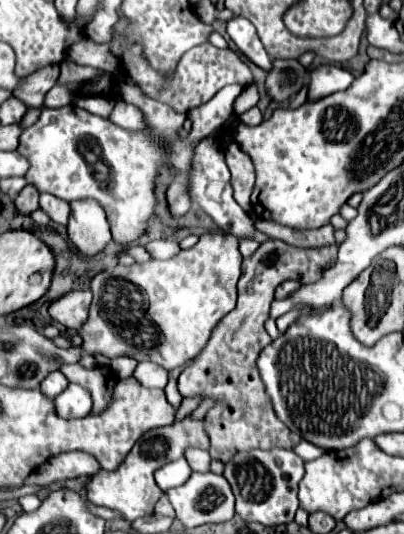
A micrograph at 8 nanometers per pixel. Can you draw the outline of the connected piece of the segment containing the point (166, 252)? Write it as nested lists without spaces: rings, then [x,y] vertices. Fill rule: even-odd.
[[[157,239],[157,241],[149,241],[145,245],[145,249],[149,251],[151,259],[169,259],[173,255],[177,255],[181,249],[179,249],[179,243],[177,241],[169,241],[169,239]]]

